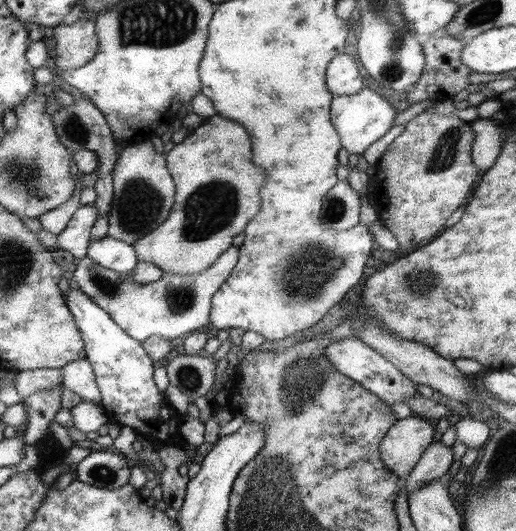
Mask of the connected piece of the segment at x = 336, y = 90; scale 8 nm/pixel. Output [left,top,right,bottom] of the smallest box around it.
[327,53,363,95]

